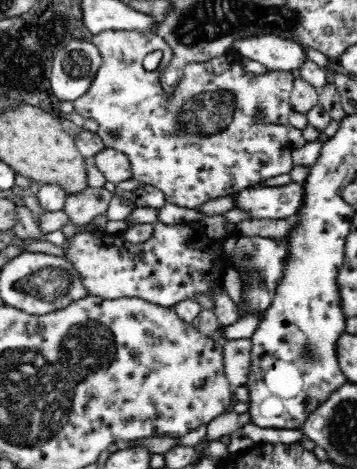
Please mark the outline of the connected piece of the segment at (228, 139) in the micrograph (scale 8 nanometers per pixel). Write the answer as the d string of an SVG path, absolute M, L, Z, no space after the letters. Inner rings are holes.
M105 30L99 34L93 35L91 41L98 49L102 56L102 62L98 68L95 78L86 90L86 94L74 100L74 111L86 118L93 118L99 125L98 135L101 137L103 144L106 147L114 148L119 152L127 155L132 168L132 178L135 181L143 182L158 188L166 198L166 202L183 206L187 208L199 209L202 204L208 200L225 196L233 195L235 192L241 192L243 188L249 188L255 183L267 180L268 178L275 178L279 174L287 174L294 165L292 159L292 152L295 150L293 142L289 140L289 129L292 127L287 119L289 112L292 110L290 103L290 94L293 88L294 77L291 71L270 70L264 74L254 74L253 72L246 72L241 65L241 57L234 51L229 51L225 55L212 58L208 62L187 63L182 69L183 74L181 80L177 83L175 91L172 96L165 97L165 90L161 84L160 78L163 70L167 68L167 64L173 58L173 49L162 39L161 36L149 32L137 32L136 30ZM155 50L163 52L162 59L159 66L153 71L147 71L143 67L143 58ZM111 132L118 132L115 137Z

